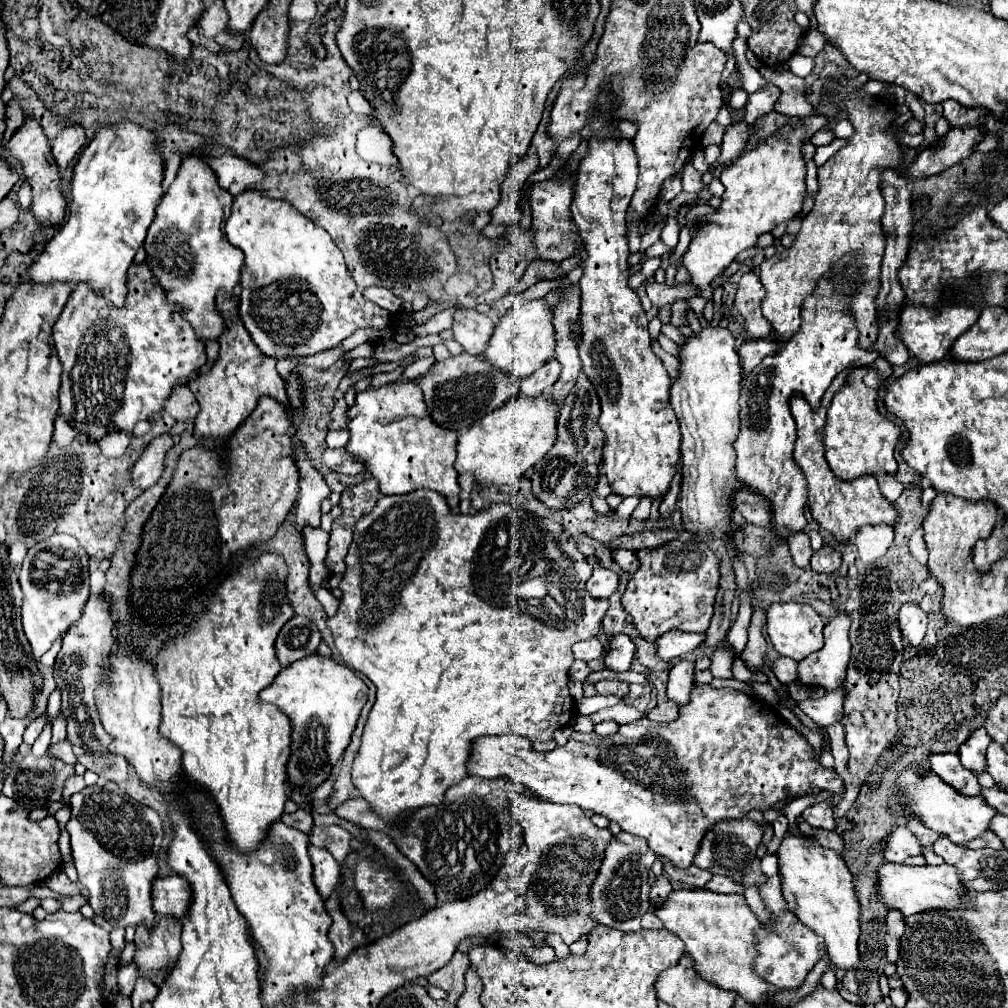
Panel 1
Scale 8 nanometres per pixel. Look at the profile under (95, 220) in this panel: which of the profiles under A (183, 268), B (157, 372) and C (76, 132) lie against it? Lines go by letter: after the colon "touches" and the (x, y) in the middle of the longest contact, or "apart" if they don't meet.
A: touches (154, 219)
B: touches (102, 296)
C: touches (78, 154)

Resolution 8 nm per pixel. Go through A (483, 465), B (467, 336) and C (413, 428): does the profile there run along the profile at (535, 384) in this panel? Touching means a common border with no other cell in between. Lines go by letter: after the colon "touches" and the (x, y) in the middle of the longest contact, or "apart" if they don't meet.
A: touches (532, 396)
B: apart
C: apart

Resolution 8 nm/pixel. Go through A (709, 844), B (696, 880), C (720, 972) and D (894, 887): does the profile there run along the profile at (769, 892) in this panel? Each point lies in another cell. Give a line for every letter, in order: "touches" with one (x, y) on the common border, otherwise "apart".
A: touches (762, 873)
B: apart
C: touches (754, 958)
D: apart

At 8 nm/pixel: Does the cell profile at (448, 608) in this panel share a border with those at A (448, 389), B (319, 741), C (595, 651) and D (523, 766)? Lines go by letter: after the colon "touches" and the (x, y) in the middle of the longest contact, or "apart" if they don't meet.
A: apart
B: touches (347, 665)
C: touches (581, 640)
D: touches (501, 735)

